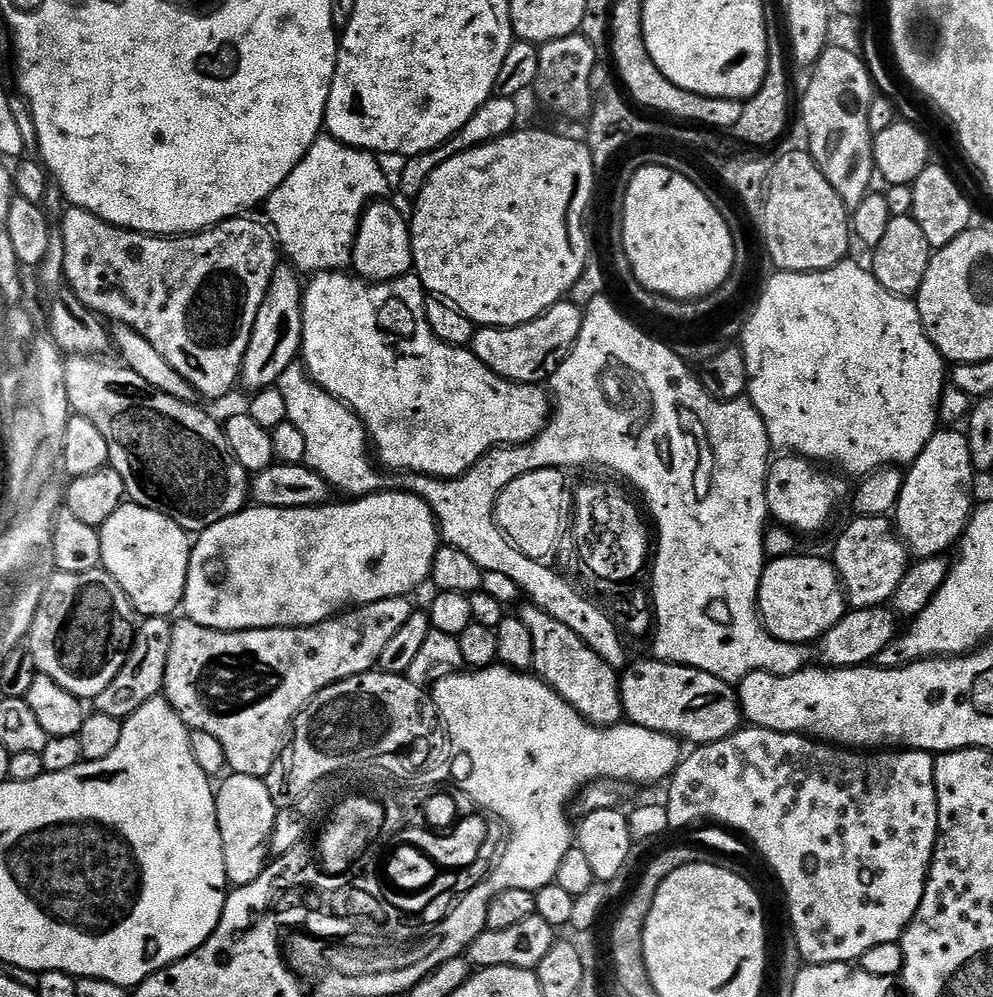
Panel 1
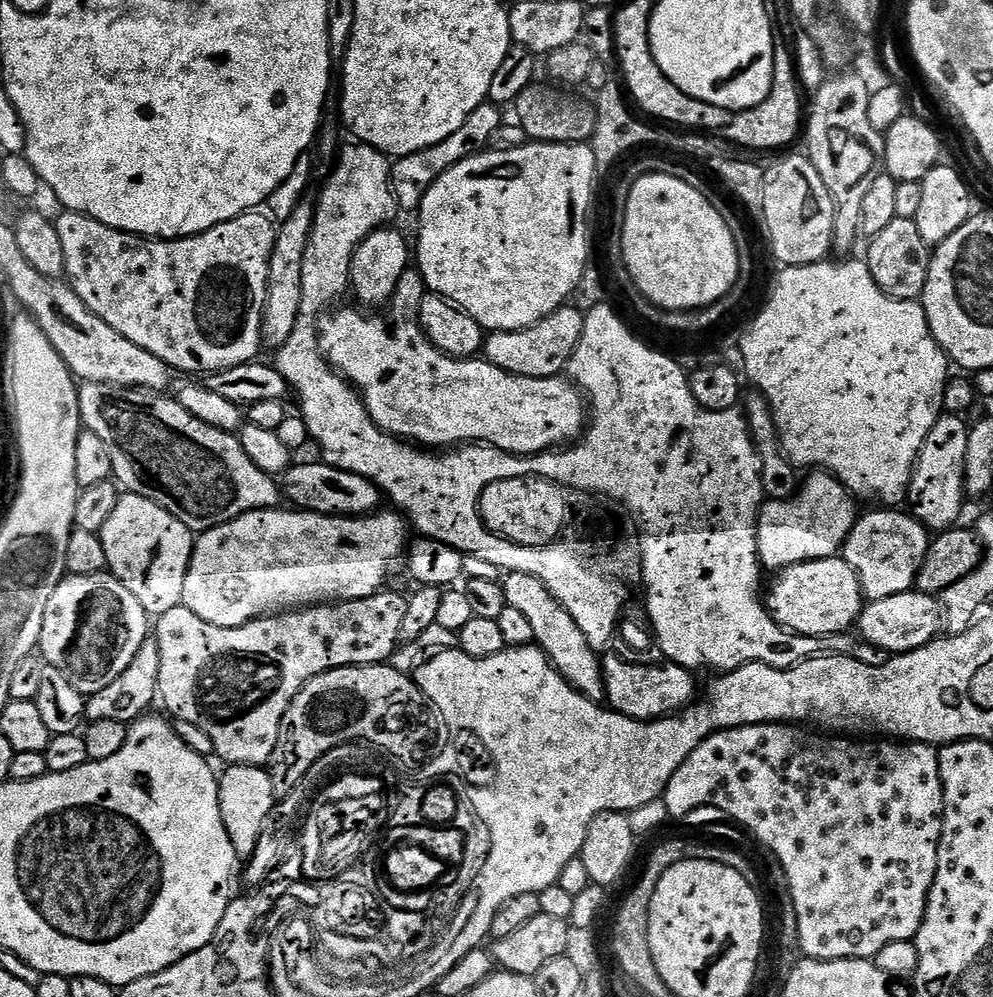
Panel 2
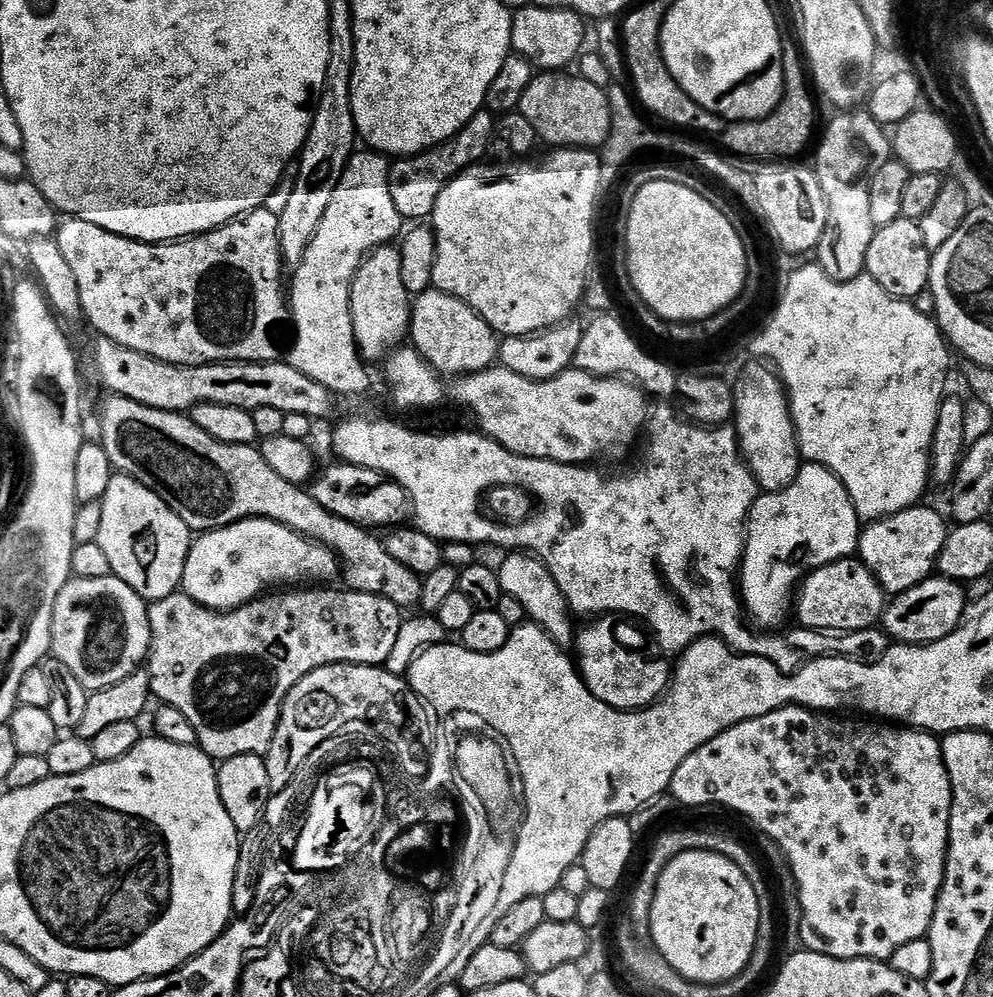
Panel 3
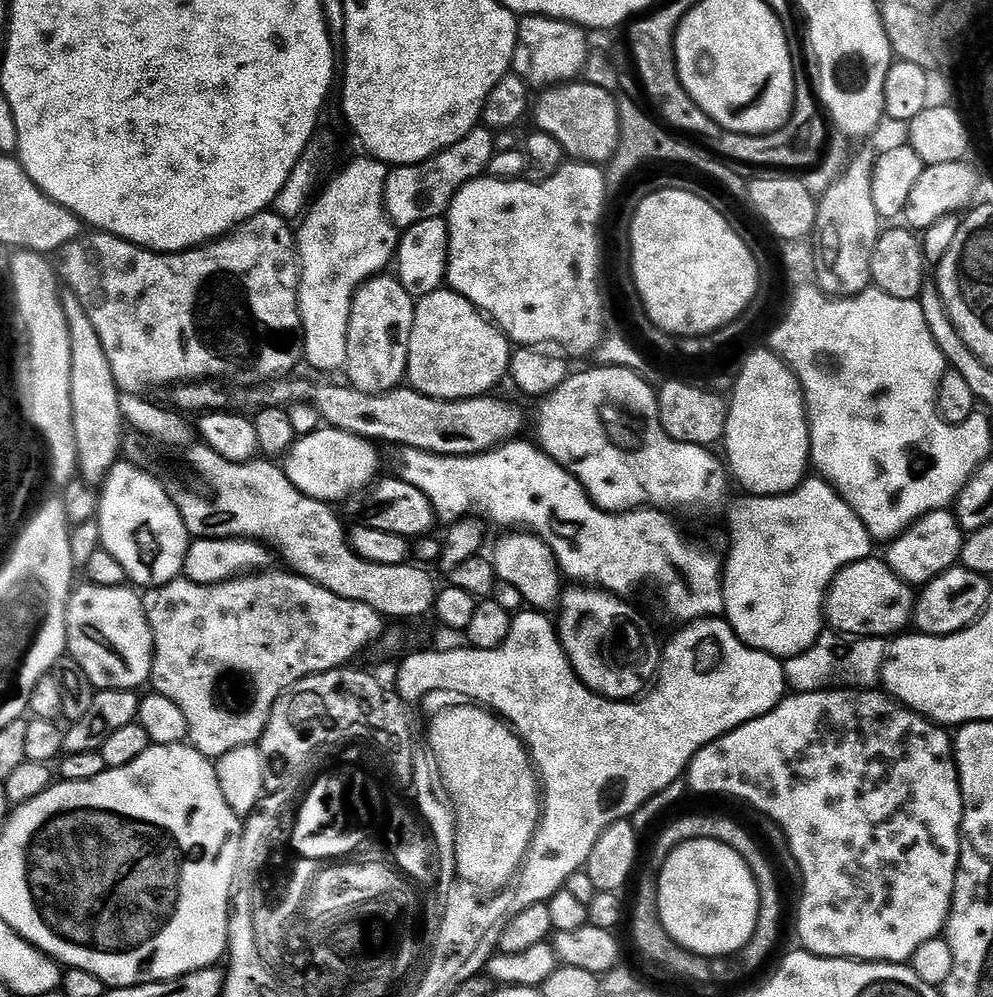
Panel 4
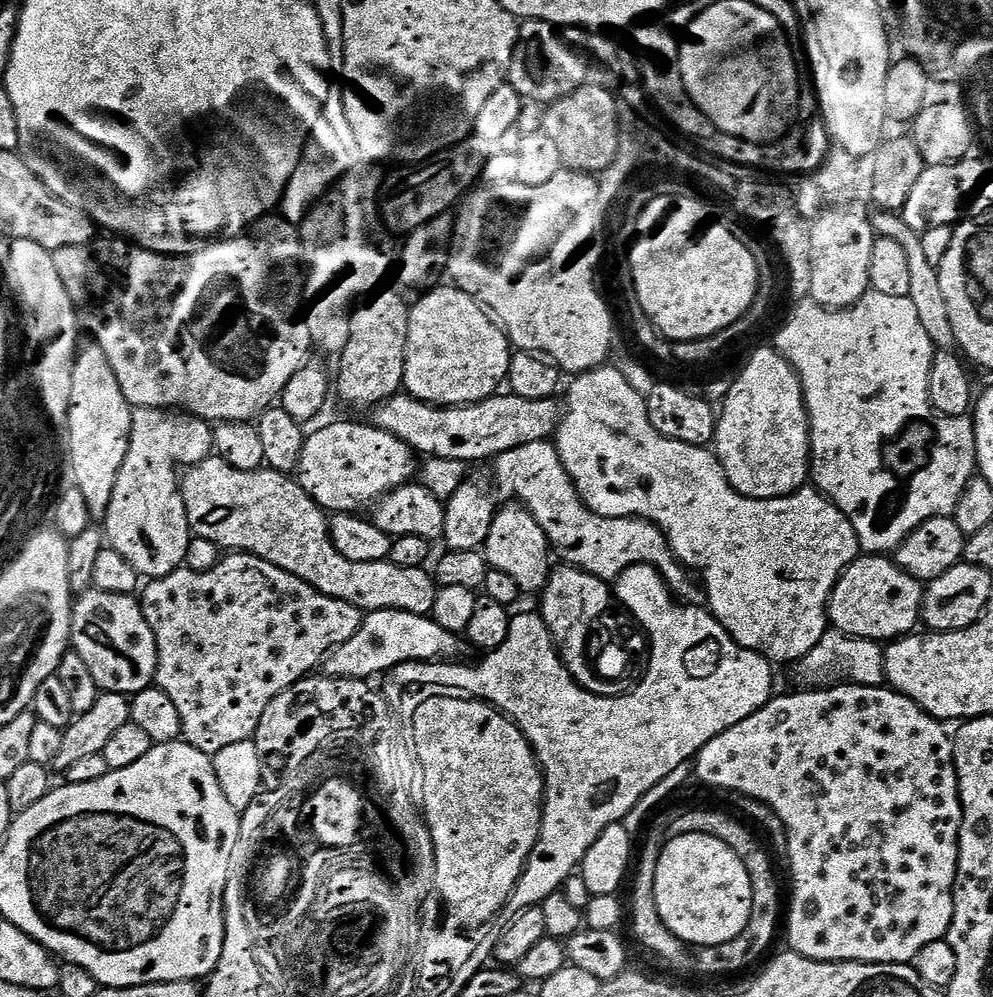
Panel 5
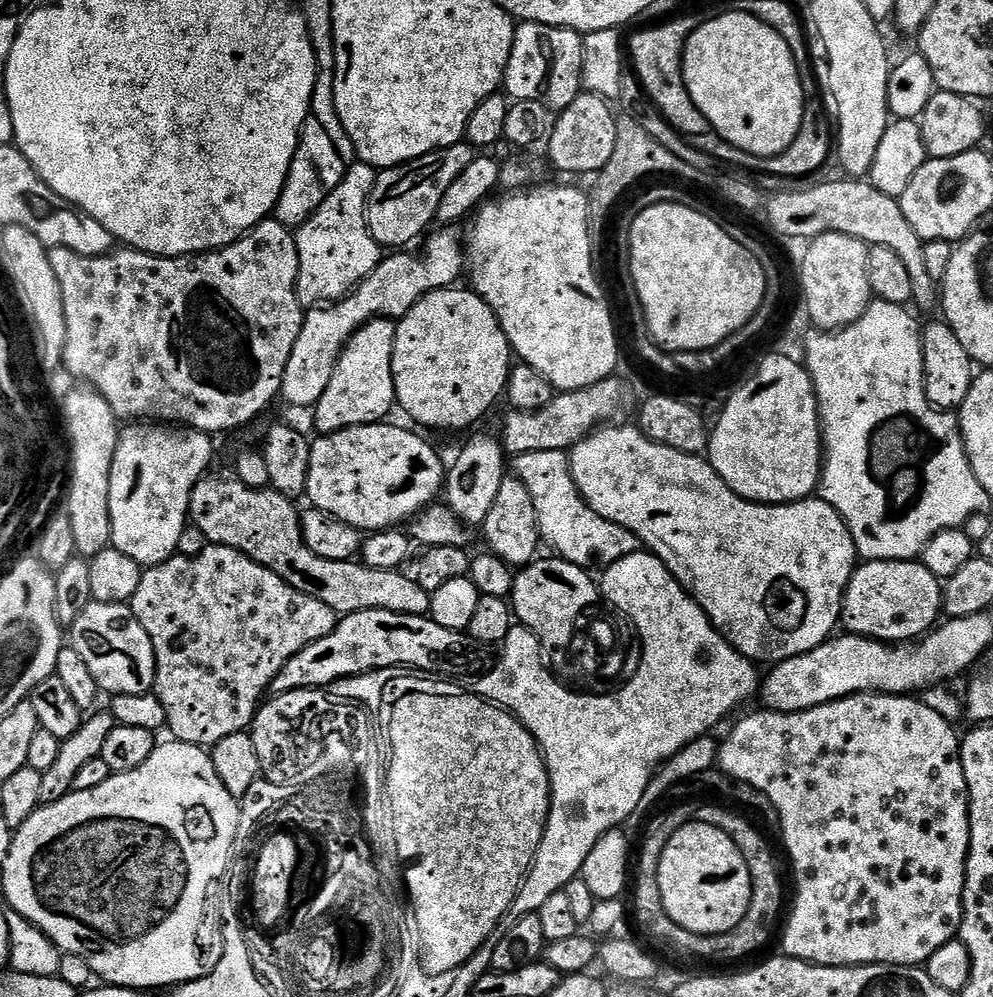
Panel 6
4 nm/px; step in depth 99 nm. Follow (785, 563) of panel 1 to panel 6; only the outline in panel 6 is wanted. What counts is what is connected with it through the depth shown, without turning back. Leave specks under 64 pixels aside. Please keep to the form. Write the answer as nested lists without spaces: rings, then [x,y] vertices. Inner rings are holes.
[[[870,560],[853,572],[840,611],[845,633],[885,642],[912,642],[937,627],[944,607],[942,581],[923,562]]]

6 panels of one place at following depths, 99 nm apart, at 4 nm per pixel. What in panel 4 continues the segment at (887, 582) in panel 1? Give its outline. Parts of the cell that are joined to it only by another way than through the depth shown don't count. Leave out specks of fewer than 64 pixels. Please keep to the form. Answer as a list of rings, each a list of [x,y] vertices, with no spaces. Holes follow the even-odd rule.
[[[955,511],[928,512],[887,545],[886,562],[899,580],[909,586],[925,586],[957,567],[966,533],[958,526]]]

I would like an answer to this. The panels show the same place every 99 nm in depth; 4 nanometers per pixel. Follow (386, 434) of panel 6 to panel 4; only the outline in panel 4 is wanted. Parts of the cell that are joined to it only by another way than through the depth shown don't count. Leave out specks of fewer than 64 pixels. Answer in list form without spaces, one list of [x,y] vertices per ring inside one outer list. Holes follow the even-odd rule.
[[[321,426],[318,431],[297,439],[283,457],[282,467],[290,482],[294,482],[302,494],[325,502],[344,502],[359,488],[365,488],[377,479],[380,460],[375,448],[373,441],[337,428]]]

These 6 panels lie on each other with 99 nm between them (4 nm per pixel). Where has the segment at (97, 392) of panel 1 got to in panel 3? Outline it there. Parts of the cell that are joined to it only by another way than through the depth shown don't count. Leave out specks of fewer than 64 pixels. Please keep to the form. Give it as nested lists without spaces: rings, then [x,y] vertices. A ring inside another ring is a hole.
[[[115,394],[107,398],[100,408],[98,440],[110,454],[113,469],[156,492],[193,533],[213,532],[240,520],[273,520],[331,548],[342,565],[342,580],[351,591],[385,596],[402,610],[419,605],[423,579],[390,558],[384,540],[376,537],[379,535],[318,506],[307,487],[286,482],[270,470],[259,447],[218,442],[188,414],[154,410]]]

